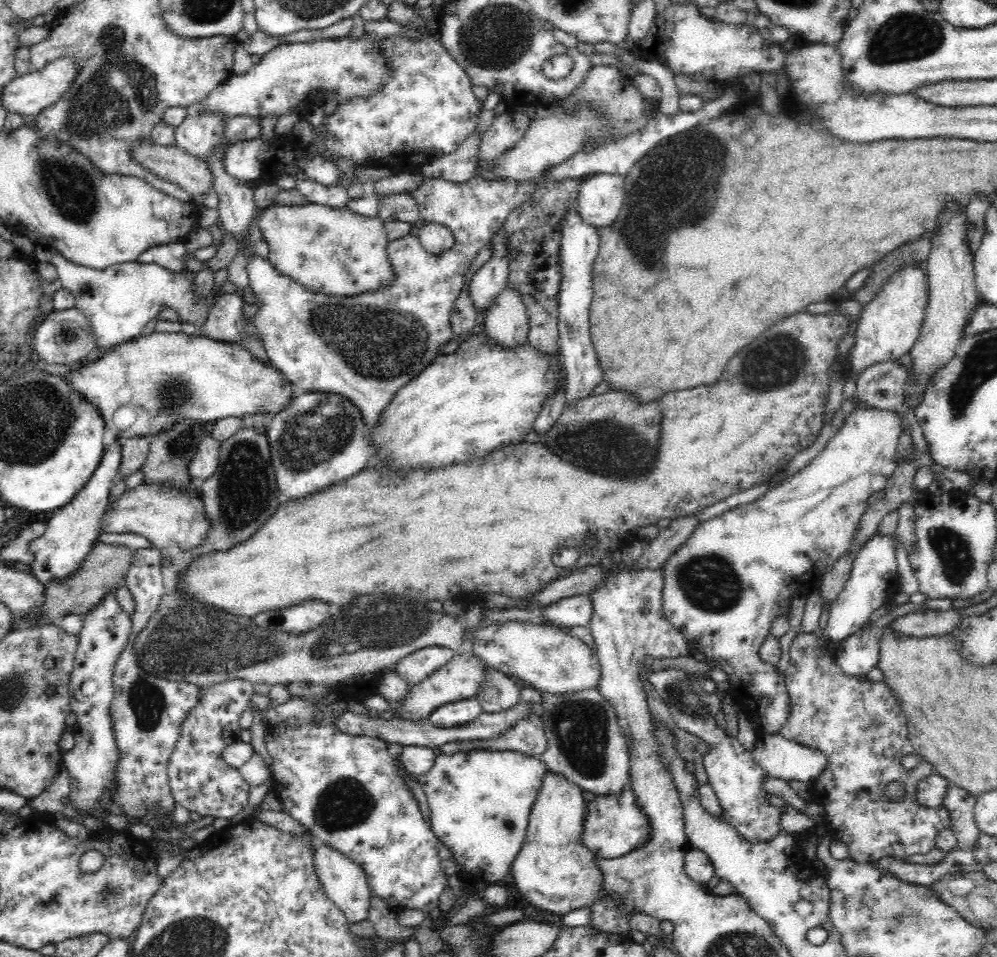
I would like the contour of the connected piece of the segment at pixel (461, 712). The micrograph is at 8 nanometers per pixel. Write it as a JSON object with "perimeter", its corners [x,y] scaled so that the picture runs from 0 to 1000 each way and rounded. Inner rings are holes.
{"perimeter":[[[478,728],[460,731],[454,735],[443,736],[431,744],[428,752],[436,761],[457,761],[471,757],[483,746],[484,740]]]}

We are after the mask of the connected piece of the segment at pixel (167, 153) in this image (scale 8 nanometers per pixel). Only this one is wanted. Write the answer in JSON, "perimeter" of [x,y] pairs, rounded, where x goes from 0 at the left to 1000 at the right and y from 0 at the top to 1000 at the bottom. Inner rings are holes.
{"perimeter":[[[144,146],[132,157],[132,166],[139,169],[144,177],[150,178],[160,187],[170,189],[186,197],[193,205],[200,206],[215,200],[215,185],[211,172],[206,167],[199,166],[175,153],[154,152],[152,146]]]}

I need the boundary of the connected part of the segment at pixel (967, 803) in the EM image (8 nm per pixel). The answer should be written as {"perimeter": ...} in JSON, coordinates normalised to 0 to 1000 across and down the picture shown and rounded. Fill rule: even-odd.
{"perimeter":[[[955,817],[949,819],[949,830],[947,830],[944,841],[951,847],[953,854],[951,865],[957,868],[960,884],[965,888],[979,884],[979,876],[984,870],[977,860],[979,835]]]}

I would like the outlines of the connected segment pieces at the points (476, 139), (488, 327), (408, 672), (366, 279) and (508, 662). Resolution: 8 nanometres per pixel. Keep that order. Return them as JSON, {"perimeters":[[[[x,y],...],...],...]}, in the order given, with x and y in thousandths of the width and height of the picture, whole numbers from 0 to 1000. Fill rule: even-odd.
{"perimeters":[[[[474,139],[455,159],[424,172],[420,183],[427,187],[443,187],[459,193],[471,190],[479,182],[477,169],[481,146],[482,142]]],[[[508,300],[486,326],[486,349],[504,365],[519,365],[531,357],[532,335],[518,302]]],[[[431,675],[403,688],[398,694],[399,703],[411,718],[421,715],[431,704],[441,700],[454,687],[455,680],[446,676]]],[[[315,212],[292,216],[274,213],[260,222],[256,232],[271,258],[268,270],[274,279],[314,305],[335,309],[355,309],[355,307],[365,307],[371,303],[385,301],[395,290],[395,283],[388,265],[390,253],[385,239],[386,231],[379,225],[361,226],[347,214],[331,217]]],[[[518,648],[507,654],[497,652],[479,657],[474,674],[475,685],[483,689],[489,697],[532,713],[535,720],[544,724],[559,726],[601,719],[603,697],[599,681],[561,656],[539,655]]]]}

